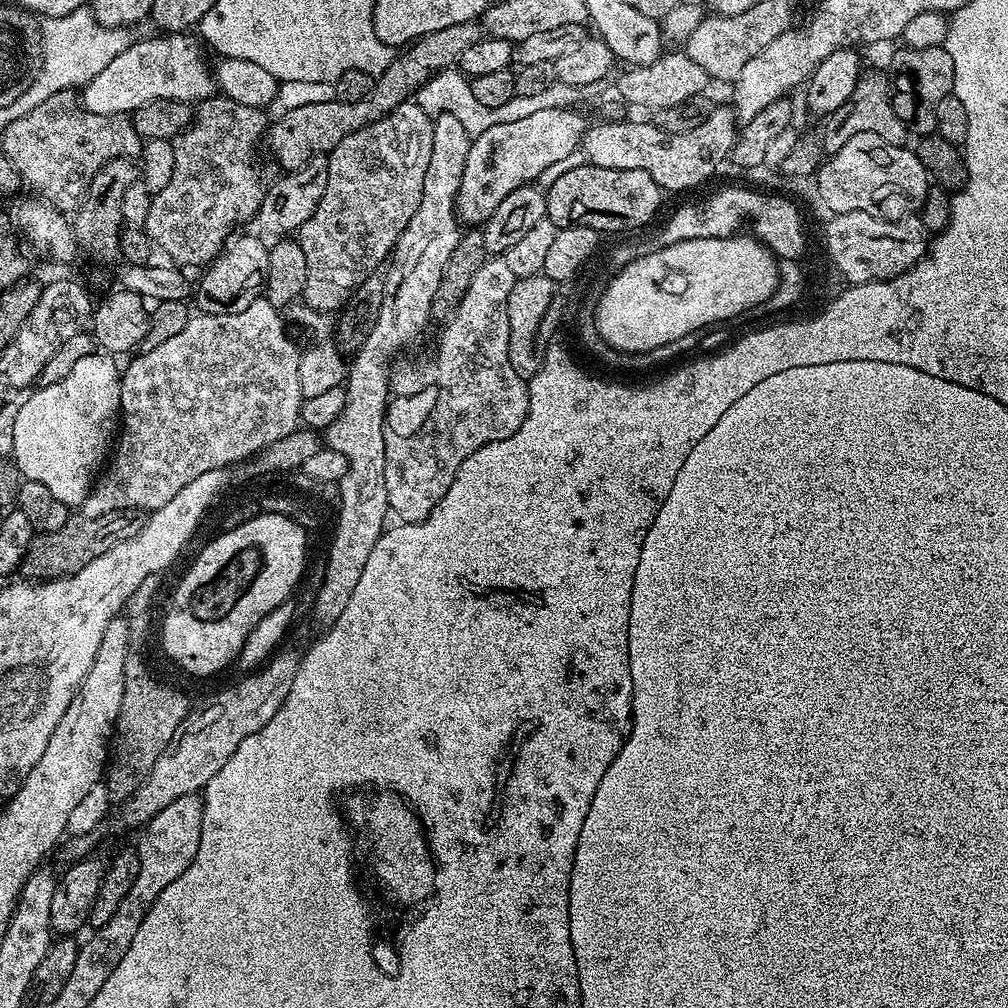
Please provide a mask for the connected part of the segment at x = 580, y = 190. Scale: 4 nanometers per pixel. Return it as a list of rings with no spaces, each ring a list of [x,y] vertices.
[[[589,163],[567,171],[562,178],[557,179],[553,185],[546,188],[546,193],[547,219],[553,220],[557,229],[586,226],[601,234],[624,232],[627,228],[640,228],[643,224],[650,223],[660,208],[660,196],[662,197],[662,190],[658,186],[658,182],[654,182],[654,178],[646,170],[606,170],[602,166],[594,166]]]

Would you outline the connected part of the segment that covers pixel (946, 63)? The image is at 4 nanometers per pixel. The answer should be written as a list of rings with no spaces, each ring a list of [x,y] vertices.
[[[901,47],[901,52],[892,56],[894,74],[894,100],[897,112],[907,127],[923,138],[936,132],[936,114],[940,105],[953,95],[954,58],[950,58],[944,47],[909,48]]]

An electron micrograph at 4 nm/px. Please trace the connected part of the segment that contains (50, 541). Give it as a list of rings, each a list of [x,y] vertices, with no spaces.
[[[119,508],[116,512],[102,514],[102,518],[86,518],[79,514],[69,515],[66,526],[62,530],[33,535],[32,545],[26,550],[26,558],[22,572],[29,581],[57,580],[63,576],[74,574],[86,562],[106,554],[118,542],[126,538],[134,538],[144,529],[146,516],[138,508]]]

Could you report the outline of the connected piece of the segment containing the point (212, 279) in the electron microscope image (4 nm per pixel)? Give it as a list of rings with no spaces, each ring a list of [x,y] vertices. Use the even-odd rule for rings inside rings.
[[[259,235],[256,236],[238,237],[220,257],[217,255],[203,269],[204,277],[200,285],[198,282],[194,288],[194,301],[203,315],[238,314],[246,310],[250,302],[261,299],[264,279],[268,273],[269,245]]]

